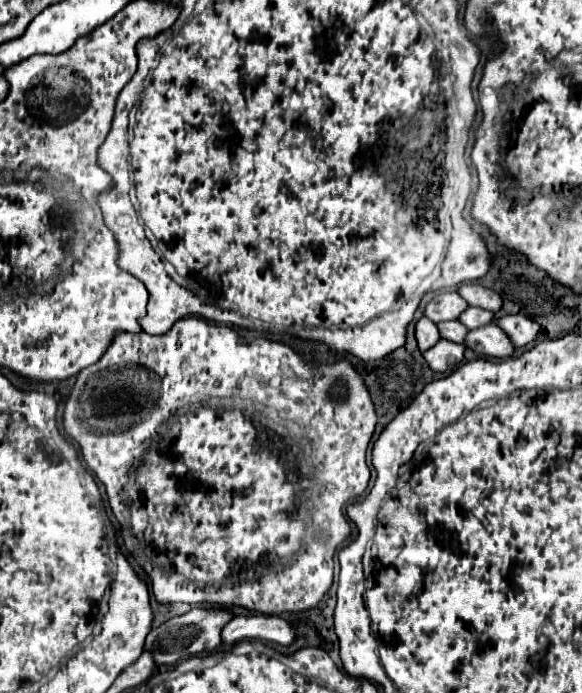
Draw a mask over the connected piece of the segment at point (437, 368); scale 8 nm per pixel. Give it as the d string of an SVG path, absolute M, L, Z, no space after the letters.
M439 340L431 350L427 350L423 356L429 364L429 368L433 372L451 372L455 370L461 360L463 360L463 352L465 346L463 344L455 344L451 340Z

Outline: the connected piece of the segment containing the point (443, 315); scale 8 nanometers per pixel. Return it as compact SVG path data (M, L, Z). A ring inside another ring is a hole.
M445 292L427 304L425 316L431 318L433 322L457 320L461 316L461 312L465 312L465 310L467 310L467 304L457 292Z

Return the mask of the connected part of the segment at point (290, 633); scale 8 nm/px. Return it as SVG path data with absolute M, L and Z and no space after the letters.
M265 614L237 616L235 620L231 620L223 628L223 642L225 644L235 644L245 638L291 646L297 638L297 630L291 622L287 622L279 616L265 616Z

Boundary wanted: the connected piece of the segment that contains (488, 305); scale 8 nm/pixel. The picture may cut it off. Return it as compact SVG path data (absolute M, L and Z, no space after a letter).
M479 284L459 286L457 292L467 300L469 306L479 306L479 308L485 308L491 312L497 312L503 306L503 300L497 292L491 292L489 288L483 288Z

